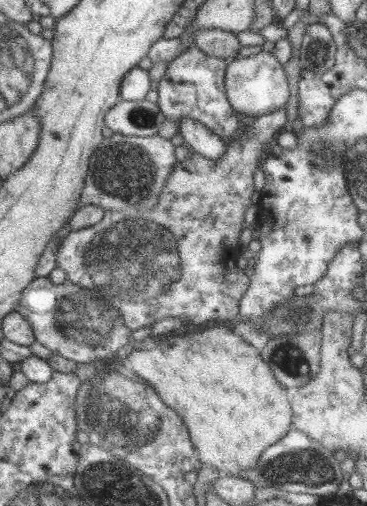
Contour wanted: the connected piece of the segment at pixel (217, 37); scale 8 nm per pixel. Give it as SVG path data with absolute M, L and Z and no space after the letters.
M220 28L199 29L195 31L195 45L214 57L233 60L232 56L241 47L237 37Z

